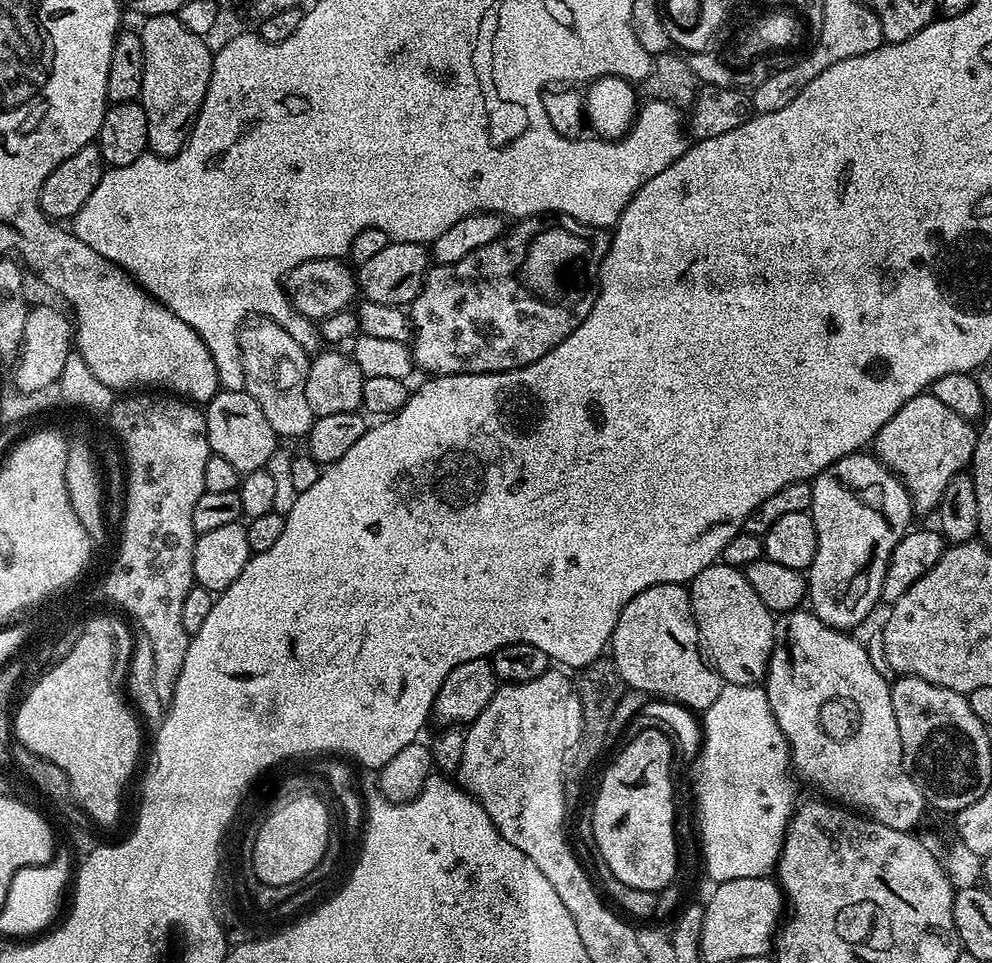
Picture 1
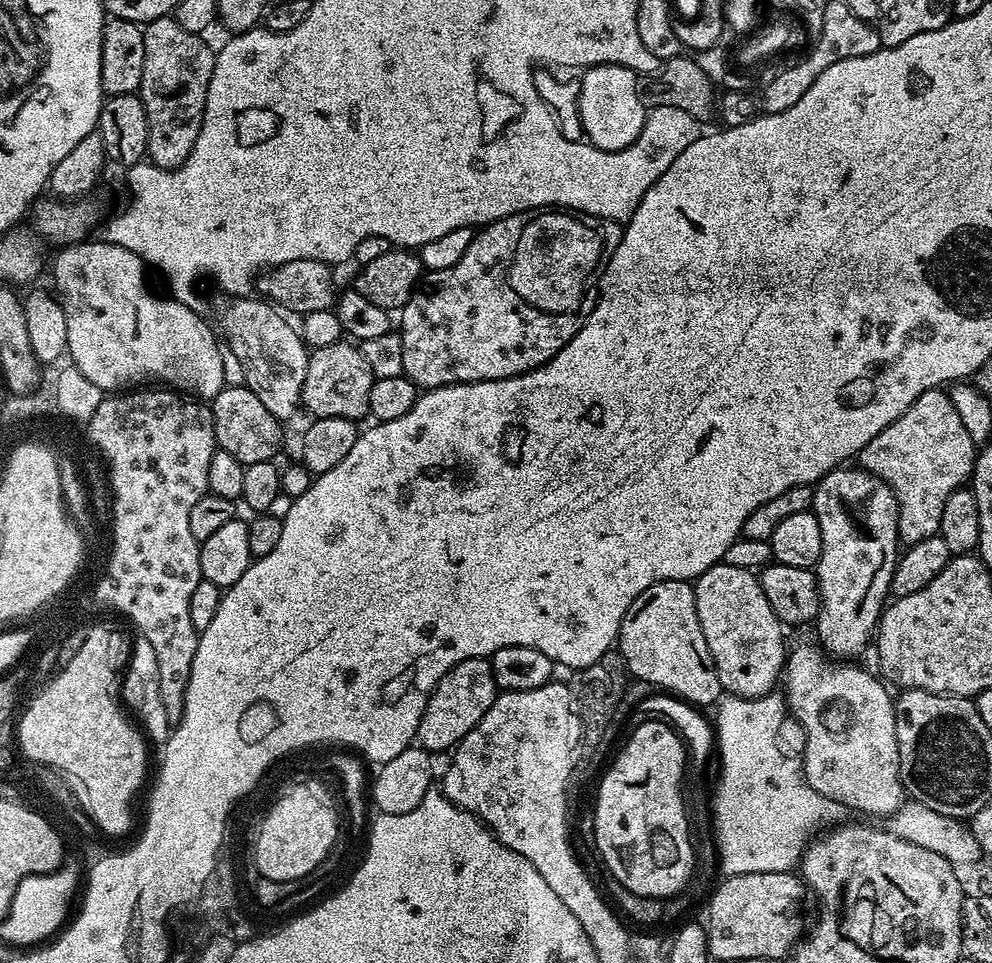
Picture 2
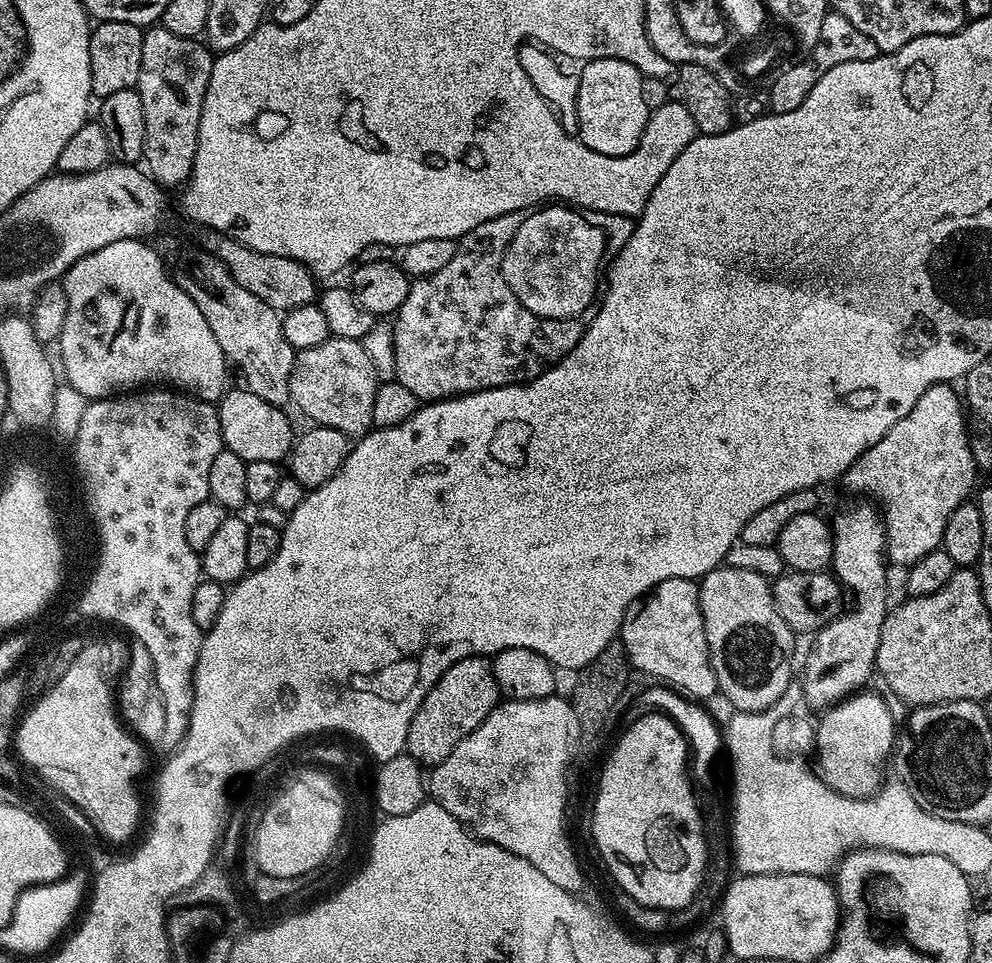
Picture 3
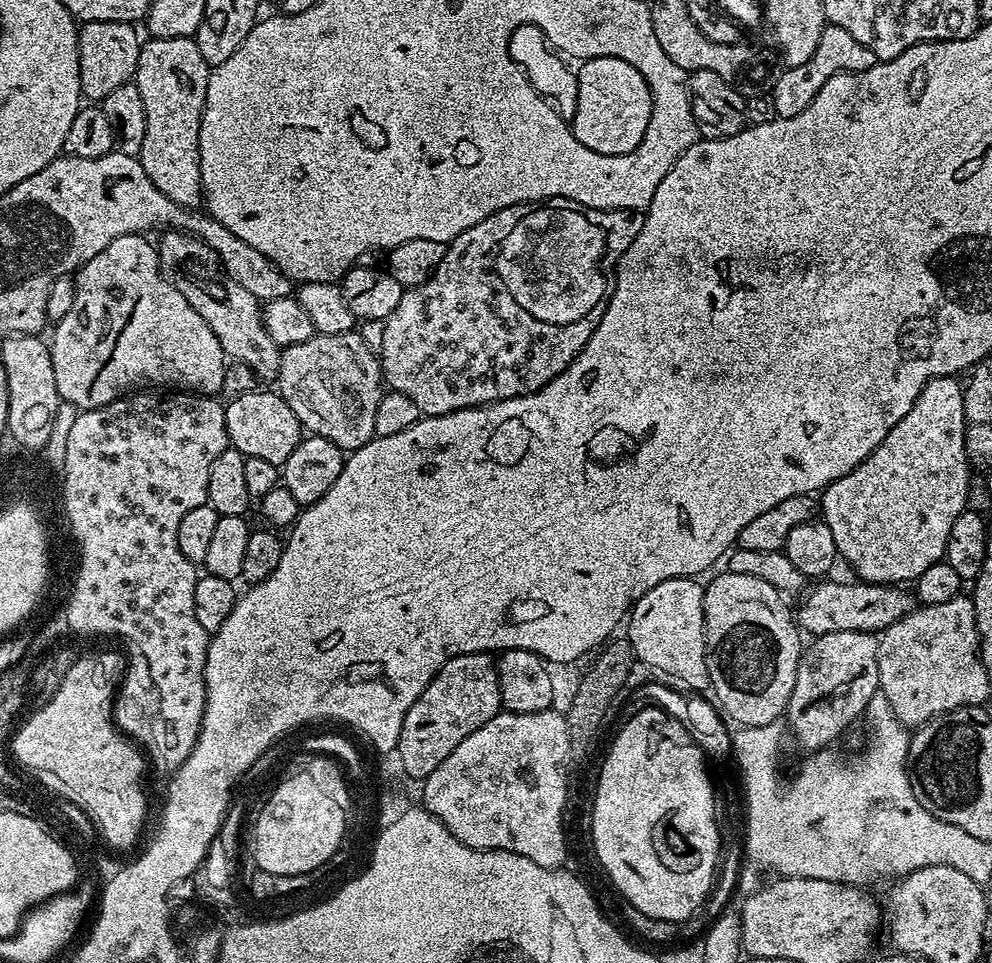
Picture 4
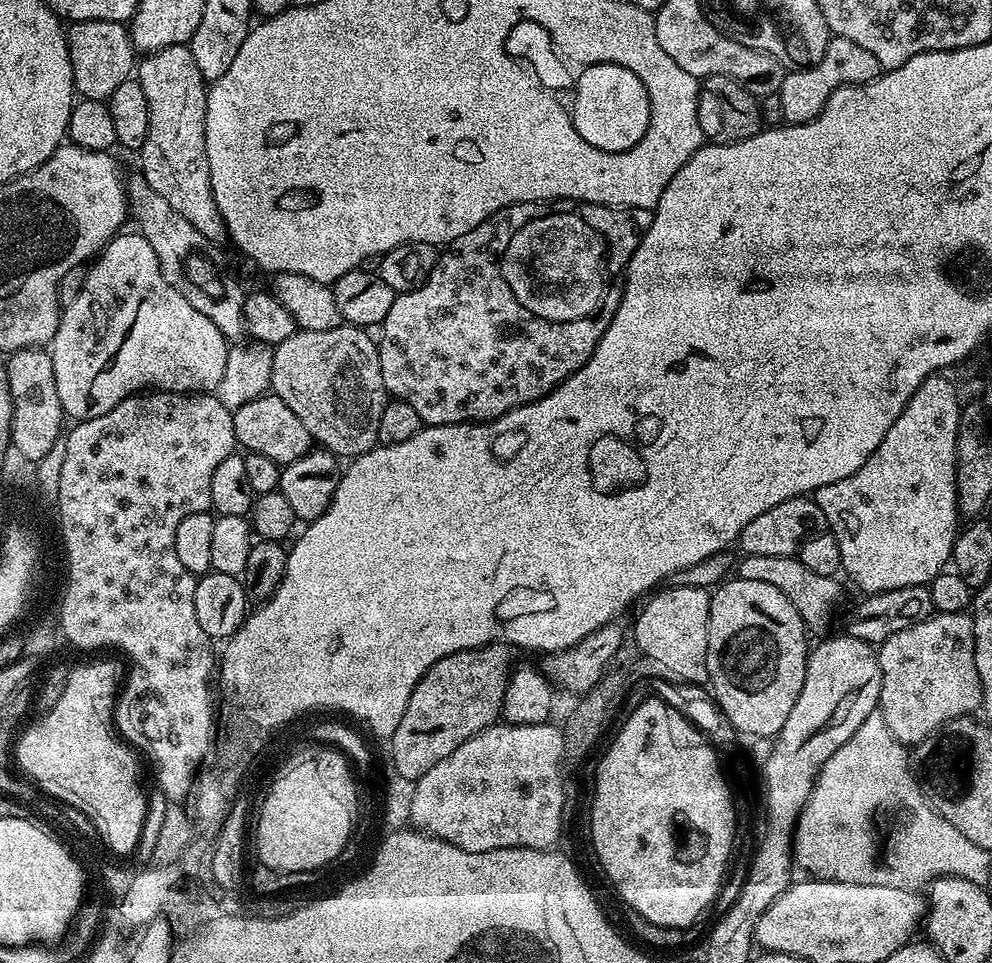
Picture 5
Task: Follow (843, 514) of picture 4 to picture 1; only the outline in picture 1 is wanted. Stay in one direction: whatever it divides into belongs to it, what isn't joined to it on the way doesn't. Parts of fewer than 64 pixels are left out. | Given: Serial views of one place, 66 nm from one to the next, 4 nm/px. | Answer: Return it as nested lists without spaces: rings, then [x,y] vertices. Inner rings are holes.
[[[931,394],[910,398],[874,441],[874,455],[908,487],[913,509],[917,513],[935,513],[946,486],[971,465],[976,441],[973,421],[959,417],[944,401]]]

